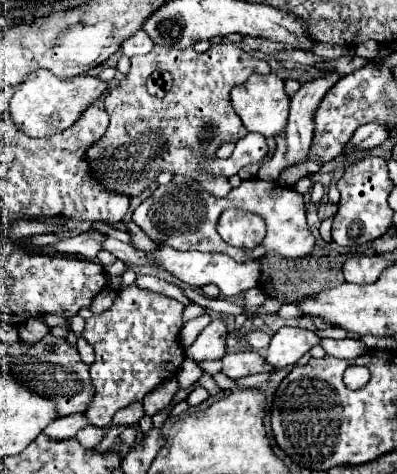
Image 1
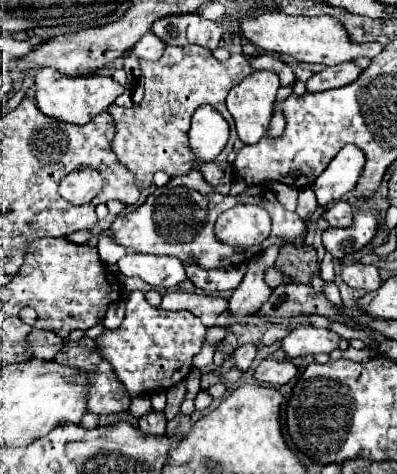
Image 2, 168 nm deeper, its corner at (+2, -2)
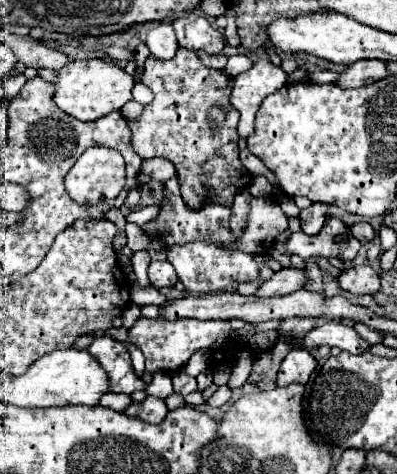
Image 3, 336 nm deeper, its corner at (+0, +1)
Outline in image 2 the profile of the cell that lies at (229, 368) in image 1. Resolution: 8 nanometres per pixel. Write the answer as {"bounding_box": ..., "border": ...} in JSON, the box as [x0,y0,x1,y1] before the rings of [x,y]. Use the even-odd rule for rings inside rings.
{"bounding_box":[254,360,298,386],"border":[[[264,360],[256,372],[254,372],[254,378],[260,380],[260,382],[266,382],[266,384],[274,384],[274,386],[284,386],[288,384],[294,376],[298,374],[298,368],[292,360]]]}

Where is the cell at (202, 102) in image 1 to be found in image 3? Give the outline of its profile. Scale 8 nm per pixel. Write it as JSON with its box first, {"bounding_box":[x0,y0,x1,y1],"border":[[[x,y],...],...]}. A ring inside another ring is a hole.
{"bounding_box":[126,47,250,209],"border":[[[182,47],[170,61],[160,61],[150,55],[144,65],[142,83],[152,89],[154,101],[144,107],[138,119],[126,119],[132,131],[132,147],[142,159],[164,157],[174,163],[182,197],[192,209],[204,205],[204,195],[210,193],[206,189],[214,189],[218,201],[230,205],[234,195],[250,185],[250,173],[238,159],[236,125],[240,115],[230,103],[232,81],[234,77],[224,69],[206,67],[196,53]],[[212,105],[220,105],[226,111],[222,131],[212,131],[206,121],[206,113]]]}

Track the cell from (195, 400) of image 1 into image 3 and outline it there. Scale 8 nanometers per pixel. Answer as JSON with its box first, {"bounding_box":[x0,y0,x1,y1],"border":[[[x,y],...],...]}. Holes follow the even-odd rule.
{"bounding_box":[206,387,230,407],"border":[[[218,387],[218,391],[206,401],[210,407],[222,407],[230,399],[230,389],[228,387]]]}

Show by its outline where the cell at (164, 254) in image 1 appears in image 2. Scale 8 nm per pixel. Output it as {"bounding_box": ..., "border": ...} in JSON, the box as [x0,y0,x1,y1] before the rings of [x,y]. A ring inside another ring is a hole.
{"bounding_box":[118,254,186,288],"border":[[[126,254],[118,262],[118,270],[124,276],[138,276],[154,288],[174,288],[186,280],[184,266],[178,258],[170,256]]]}

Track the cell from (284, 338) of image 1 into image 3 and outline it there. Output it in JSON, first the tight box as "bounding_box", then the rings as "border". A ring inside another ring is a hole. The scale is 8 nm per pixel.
{"bounding_box":[302,321,370,353],"border":[[[326,321],[318,327],[314,327],[312,331],[308,331],[302,337],[302,347],[312,349],[312,347],[320,347],[320,345],[328,345],[328,347],[338,347],[342,351],[348,353],[364,353],[370,345],[354,331],[354,327],[346,327],[340,321]]]}

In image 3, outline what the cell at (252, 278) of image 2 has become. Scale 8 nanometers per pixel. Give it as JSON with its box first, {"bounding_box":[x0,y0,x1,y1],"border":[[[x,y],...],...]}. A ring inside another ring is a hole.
{"bounding_box":[254,269,308,297],"border":[[[282,269],[276,271],[268,281],[262,281],[262,285],[256,289],[254,295],[258,297],[276,297],[276,295],[288,295],[296,289],[302,289],[308,281],[304,271],[298,269]]]}

